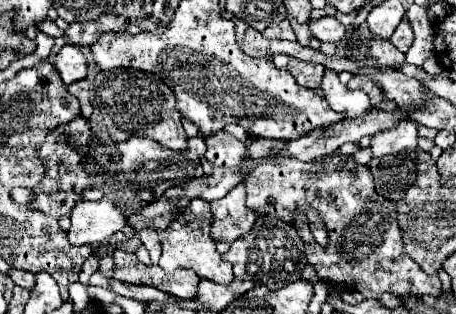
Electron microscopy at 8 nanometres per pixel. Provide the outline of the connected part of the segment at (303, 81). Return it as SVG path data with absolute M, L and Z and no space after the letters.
M291 60L287 64L287 70L295 76L297 84L301 84L303 88L317 90L319 84L321 84L321 76L325 72L325 66L309 64L309 62L301 62L301 60Z

